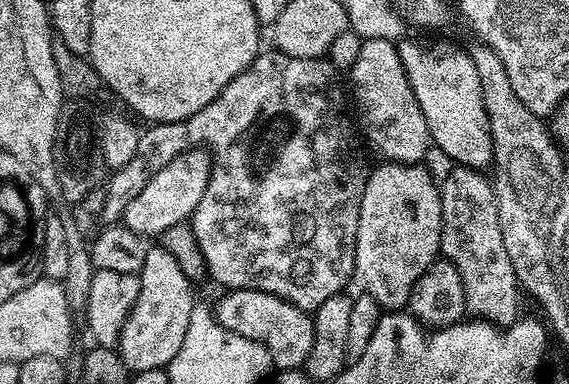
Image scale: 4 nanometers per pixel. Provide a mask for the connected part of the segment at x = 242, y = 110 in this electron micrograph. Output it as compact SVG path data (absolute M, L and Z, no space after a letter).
M274 50L260 51L259 55L255 57L255 61L244 72L237 74L237 78L233 78L233 82L229 82L229 86L225 86L225 90L221 90L221 94L217 98L213 98L213 102L209 102L209 106L197 110L197 114L184 120L168 124L152 123L140 131L133 159L123 168L114 169L106 181L107 193L105 194L102 219L107 222L122 221L123 212L129 206L129 202L133 202L133 198L137 198L137 194L141 194L141 190L145 190L145 182L149 182L149 178L153 178L153 174L157 174L157 170L161 170L163 166L169 166L169 162L173 162L173 158L177 158L182 152L204 148L211 158L211 177L207 183L205 194L189 223L199 243L201 254L207 263L207 276L210 279L215 279L219 284L224 284L222 286L224 289L252 288L261 290L279 296L282 300L288 300L290 304L301 310L314 313L315 308L321 306L321 302L325 302L325 298L340 295L346 289L343 287L355 276L357 218L361 210L361 194L365 194L365 182L369 171L369 164L359 157L359 152L355 149L355 140L351 137L353 120L352 117L351 120L347 117L347 108L343 105L343 88L339 85L339 80L341 80L340 73L336 72L331 61L326 58L317 60L289 58L289 54L281 54Z

